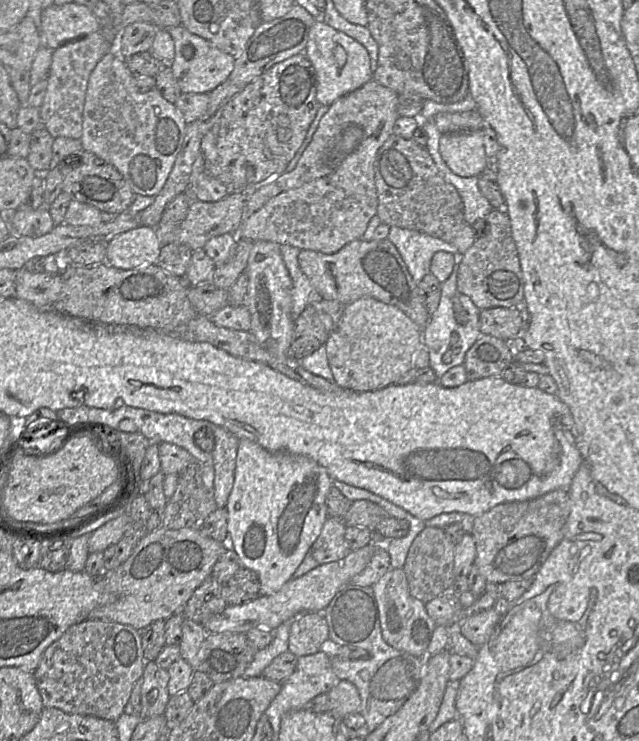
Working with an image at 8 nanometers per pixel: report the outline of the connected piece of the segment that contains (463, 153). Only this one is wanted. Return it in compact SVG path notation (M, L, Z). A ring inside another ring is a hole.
M481 131L442 134L439 148L450 170L461 177L479 176L490 162Z

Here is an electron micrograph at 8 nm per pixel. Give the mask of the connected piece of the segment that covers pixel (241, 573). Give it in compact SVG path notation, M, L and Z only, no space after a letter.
M241 567L223 586L223 597L228 605L240 605L258 598L260 578L257 572Z

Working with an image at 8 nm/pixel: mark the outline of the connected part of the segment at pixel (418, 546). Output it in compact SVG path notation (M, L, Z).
M425 527L413 540L403 567L409 593L424 604L451 590L454 582L454 556L456 543L453 543L442 528Z

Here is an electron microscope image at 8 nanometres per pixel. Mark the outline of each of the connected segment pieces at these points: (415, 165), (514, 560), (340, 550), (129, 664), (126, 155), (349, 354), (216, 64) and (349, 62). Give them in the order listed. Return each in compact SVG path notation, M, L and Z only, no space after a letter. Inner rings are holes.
M392 134L377 152L375 162L375 186L378 196L376 215L381 223L392 227L416 230L435 238L439 238L458 250L457 256L463 255L475 242L473 227L464 218L464 206L457 189L447 182L430 153L425 147L418 145L413 139L404 139Z
M566 488L537 498L506 502L470 519L470 532L476 544L474 565L488 583L533 579L551 551L562 540L570 513Z
M328 516L320 535L310 549L319 564L342 559L350 551L345 540L346 527L342 520Z
M87 619L69 627L44 651L33 674L44 707L116 722L134 684L143 676L145 663L141 631L113 621Z
M117 52L102 57L88 81L81 143L85 151L113 165L135 195L156 197L172 171L188 124L156 87L141 93L136 80Z
M363 297L347 305L325 343L336 384L356 392L375 391L396 384L414 367L415 355L423 347L422 330L399 308L374 298Z
M183 26L166 29L174 41L173 74L182 93L210 93L227 80L234 69L235 58L210 41L192 34Z
M316 20L311 26L304 53L315 69L317 78L316 99L322 106L333 104L337 99L372 80L373 73L366 48L322 20Z

